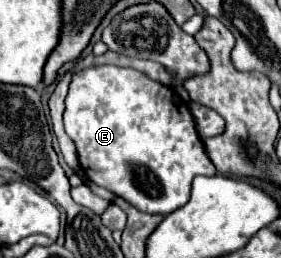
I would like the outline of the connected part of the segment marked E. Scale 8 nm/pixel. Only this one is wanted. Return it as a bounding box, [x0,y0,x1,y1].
[63,65,215,215]

